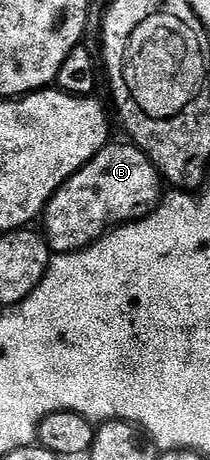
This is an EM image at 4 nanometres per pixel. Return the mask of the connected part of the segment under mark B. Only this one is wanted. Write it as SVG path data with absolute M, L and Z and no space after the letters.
M132 142L114 143L107 143L106 147L99 150L81 170L68 177L60 186L60 190L56 190L54 197L46 204L44 239L49 244L51 253L81 252L105 236L110 229L149 216L158 207L159 199L164 192L164 181L154 169L154 164Z

